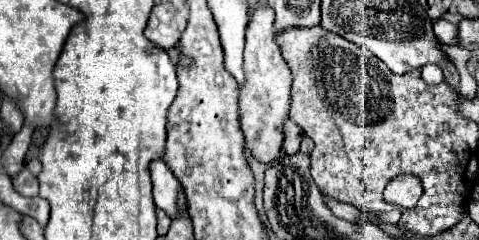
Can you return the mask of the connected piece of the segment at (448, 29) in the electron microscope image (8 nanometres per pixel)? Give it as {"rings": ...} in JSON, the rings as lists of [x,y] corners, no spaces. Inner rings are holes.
{"rings":[[[437,19],[433,23],[433,31],[439,37],[439,41],[443,41],[443,45],[457,45],[459,43],[459,33],[457,27],[445,19]]]}

